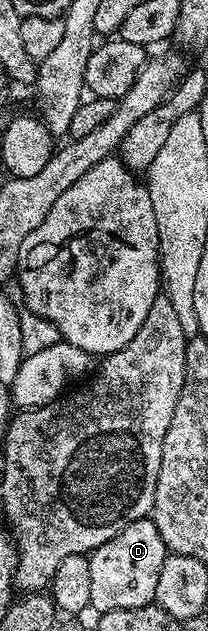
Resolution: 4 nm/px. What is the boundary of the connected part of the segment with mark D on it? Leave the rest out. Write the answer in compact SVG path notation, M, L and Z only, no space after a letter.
M150 516L129 523L109 543L101 543L88 556L90 572L90 608L96 614L121 611L125 607L145 607L152 604L168 550Z

